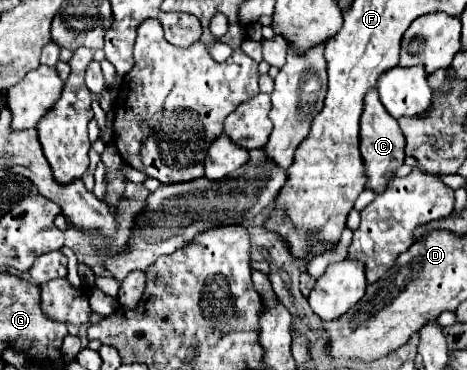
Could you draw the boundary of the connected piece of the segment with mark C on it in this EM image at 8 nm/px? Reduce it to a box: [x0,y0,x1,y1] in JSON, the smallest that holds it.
[360,89,404,193]

